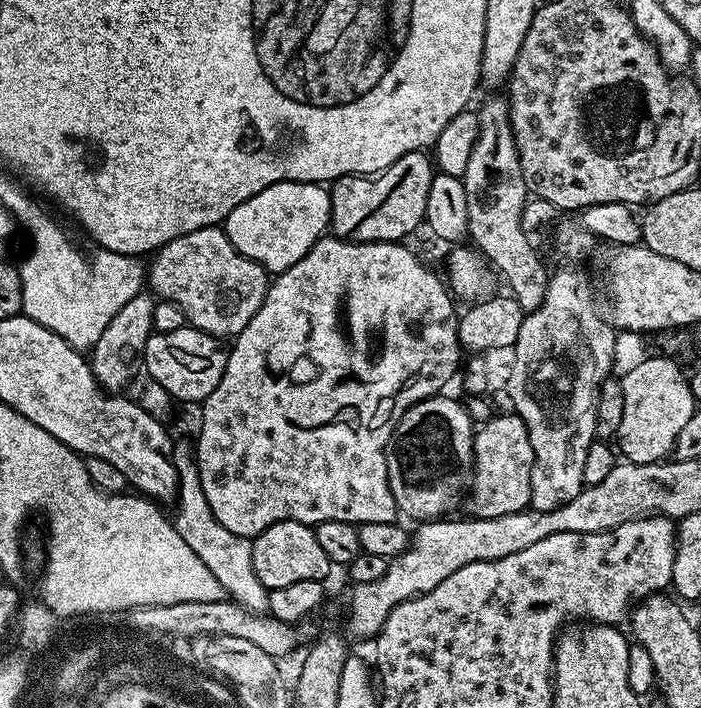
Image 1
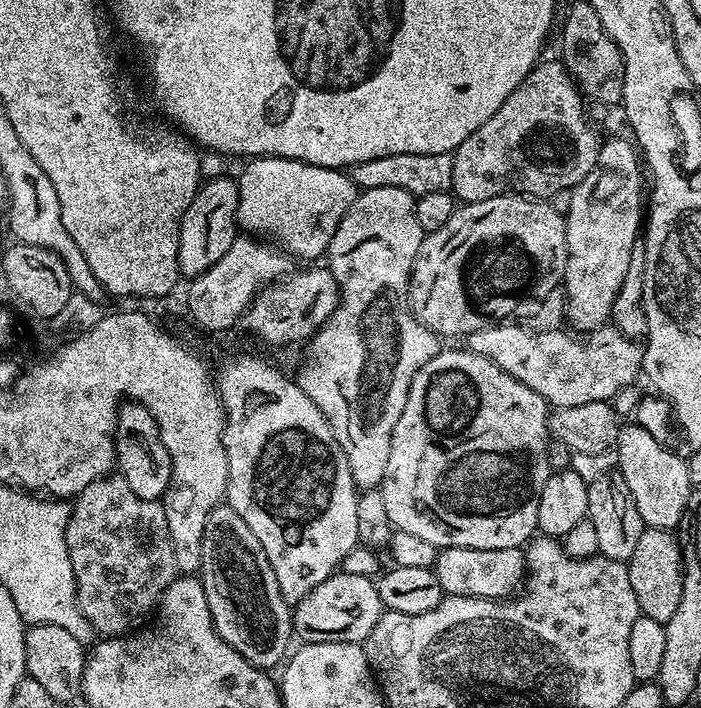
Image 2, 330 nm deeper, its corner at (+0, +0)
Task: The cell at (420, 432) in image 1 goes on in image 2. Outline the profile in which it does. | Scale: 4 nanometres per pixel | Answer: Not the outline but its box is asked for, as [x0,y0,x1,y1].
[378,347,550,550]

